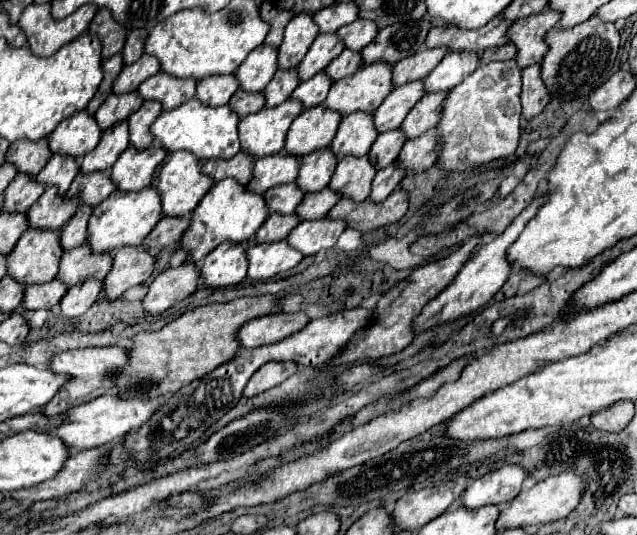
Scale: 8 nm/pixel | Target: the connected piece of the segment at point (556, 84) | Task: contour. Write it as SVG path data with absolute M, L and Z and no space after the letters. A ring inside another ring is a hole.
M592 17L588 19L588 23L580 23L570 29L554 27L548 31L546 41L550 45L550 51L542 59L542 79L554 99L560 101L584 99L616 71L620 33L614 27L614 23L602 21L600 17Z

